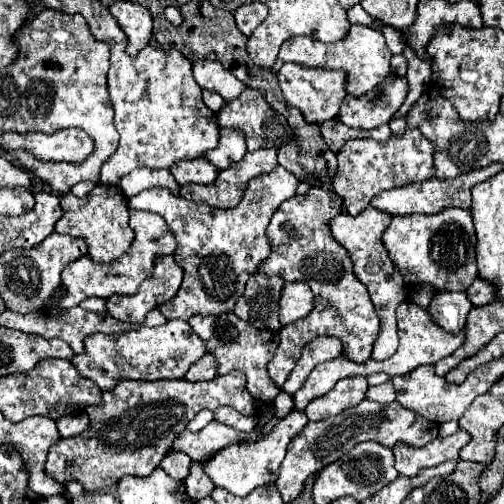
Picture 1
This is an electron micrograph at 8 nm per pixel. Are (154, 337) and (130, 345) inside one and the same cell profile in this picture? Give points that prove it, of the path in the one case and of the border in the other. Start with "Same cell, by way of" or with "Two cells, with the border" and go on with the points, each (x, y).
Same cell, by way of (144, 345)

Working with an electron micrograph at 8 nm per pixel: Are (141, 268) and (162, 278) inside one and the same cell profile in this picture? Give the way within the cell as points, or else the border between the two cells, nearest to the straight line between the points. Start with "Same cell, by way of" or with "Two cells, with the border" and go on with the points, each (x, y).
Two cells, with the border (107, 299), (109, 299), (109, 296), (113, 296), (113, 294), (133, 295), (137, 293), (140, 285), (153, 275), (157, 260), (173, 255)

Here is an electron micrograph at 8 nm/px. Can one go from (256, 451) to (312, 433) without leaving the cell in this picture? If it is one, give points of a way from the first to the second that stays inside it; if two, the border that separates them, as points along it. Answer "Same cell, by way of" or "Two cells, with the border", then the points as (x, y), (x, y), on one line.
Two cells, with the border (275, 483), (277, 478), (279, 478), (279, 468), (281, 462), (285, 459), (289, 442), (310, 421)

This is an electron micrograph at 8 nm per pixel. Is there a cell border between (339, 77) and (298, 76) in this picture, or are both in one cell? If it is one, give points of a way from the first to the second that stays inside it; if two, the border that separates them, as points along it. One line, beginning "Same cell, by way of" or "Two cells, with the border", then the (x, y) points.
Same cell, by way of (298, 74)

